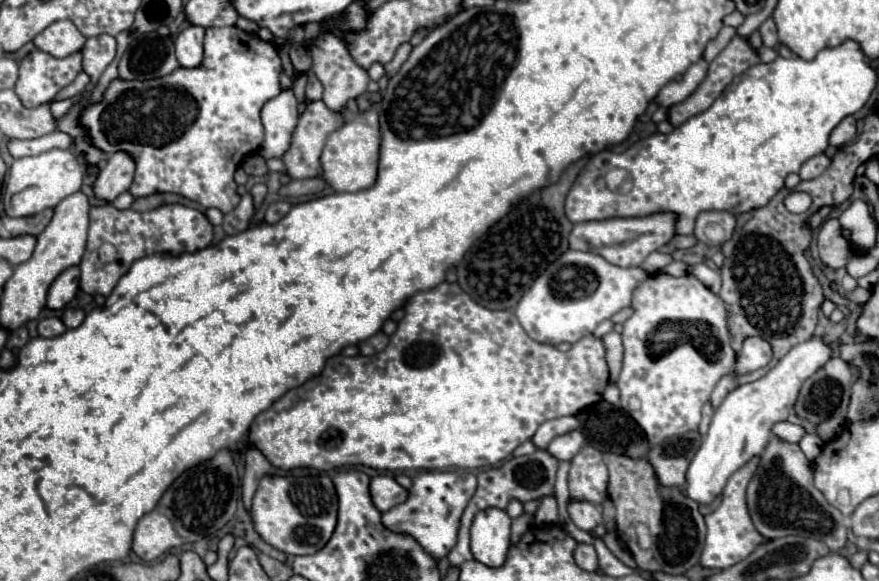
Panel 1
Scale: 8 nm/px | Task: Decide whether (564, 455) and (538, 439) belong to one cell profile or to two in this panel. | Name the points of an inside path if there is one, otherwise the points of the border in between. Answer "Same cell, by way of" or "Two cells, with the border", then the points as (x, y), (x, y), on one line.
Two cells, with the border (547, 450), (548, 445), (556, 437), (558, 437), (558, 435), (564, 435), (564, 433), (569, 433), (574, 429), (580, 429)

